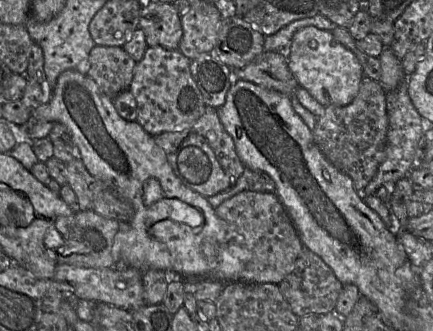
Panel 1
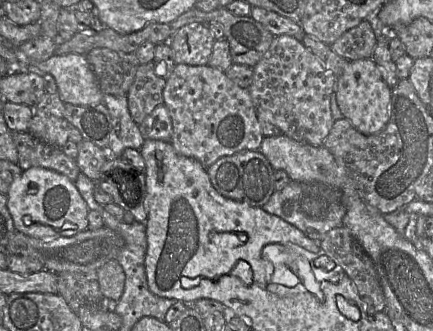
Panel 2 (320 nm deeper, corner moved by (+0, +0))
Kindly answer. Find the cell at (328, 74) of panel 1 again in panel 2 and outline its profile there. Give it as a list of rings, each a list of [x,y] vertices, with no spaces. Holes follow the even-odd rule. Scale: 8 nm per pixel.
[[[372,58],[350,61],[336,80],[334,94],[343,118],[360,133],[374,135],[385,128],[389,120],[391,89],[383,80]]]

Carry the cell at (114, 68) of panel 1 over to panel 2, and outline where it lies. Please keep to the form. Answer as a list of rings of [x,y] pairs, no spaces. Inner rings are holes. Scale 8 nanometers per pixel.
[[[153,63],[137,67],[134,81],[126,94],[130,115],[137,125],[156,107],[163,105],[165,83],[166,80],[156,74]]]

